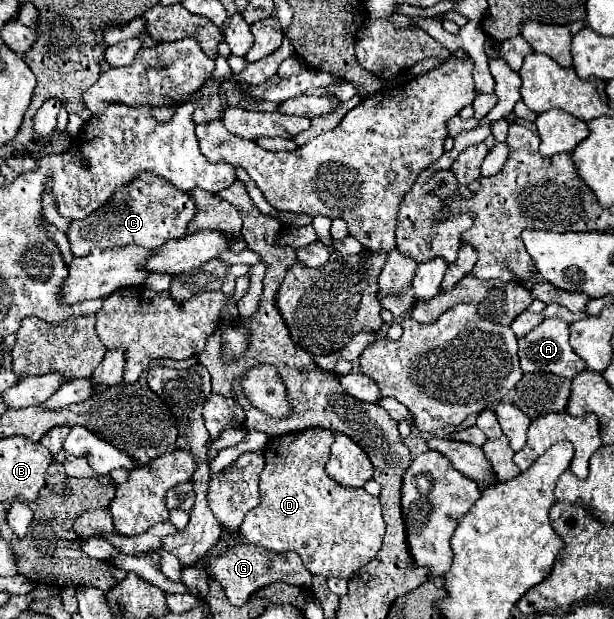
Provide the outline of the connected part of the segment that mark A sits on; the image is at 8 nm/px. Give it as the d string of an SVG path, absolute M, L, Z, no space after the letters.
M559 318L543 320L527 336L519 338L519 360L521 360L521 370L525 374L543 370L543 372L551 372L551 374L557 374L563 378L573 378L577 372L581 372L585 368L583 360L569 346L569 324Z

